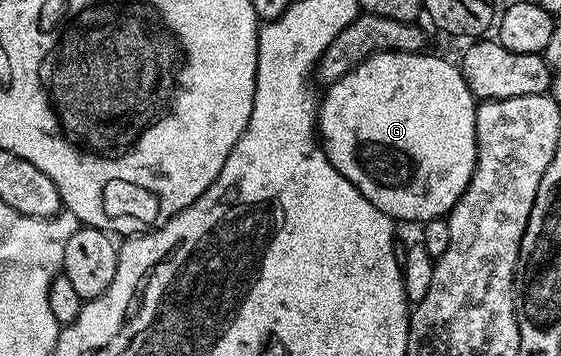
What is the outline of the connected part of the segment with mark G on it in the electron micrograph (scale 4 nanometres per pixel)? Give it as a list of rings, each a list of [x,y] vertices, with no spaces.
[[[381,51],[365,62],[357,64],[355,69],[348,72],[343,78],[337,80],[332,86],[326,87],[327,94],[317,106],[317,134],[321,139],[323,150],[327,159],[364,194],[381,212],[385,212],[392,220],[399,218],[403,222],[416,222],[422,224],[430,218],[442,218],[450,215],[451,209],[459,202],[459,197],[467,191],[469,180],[475,171],[475,108],[477,99],[463,79],[462,69],[435,54],[428,52],[411,53],[409,51]]]

